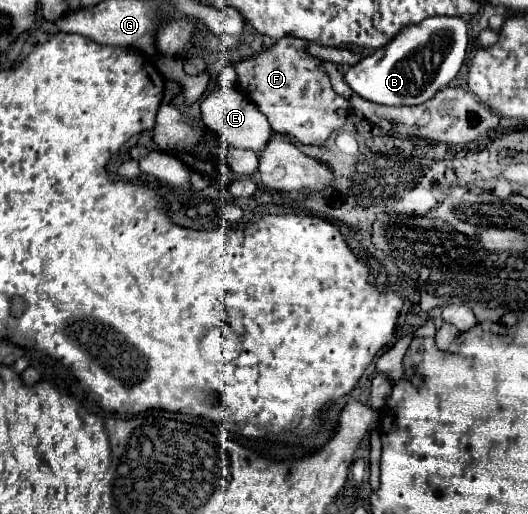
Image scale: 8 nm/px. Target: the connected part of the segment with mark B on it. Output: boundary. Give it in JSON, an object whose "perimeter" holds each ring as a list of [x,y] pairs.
{"perimeter":[[[428,17],[418,25],[408,25],[400,35],[396,35],[386,47],[376,49],[372,55],[360,59],[356,65],[346,69],[346,83],[364,99],[378,103],[378,105],[422,105],[436,95],[438,89],[448,85],[460,71],[468,47],[468,27],[462,17]]]}

